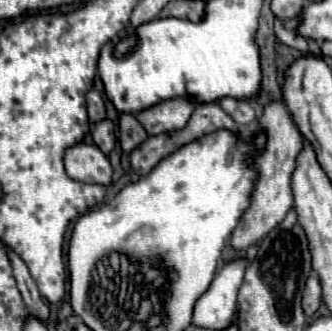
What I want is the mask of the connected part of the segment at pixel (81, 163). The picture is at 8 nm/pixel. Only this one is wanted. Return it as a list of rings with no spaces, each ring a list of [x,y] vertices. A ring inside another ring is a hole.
[[[77,142],[67,148],[65,156],[65,170],[73,180],[85,184],[111,184],[111,164],[109,158],[95,148],[95,144]]]

